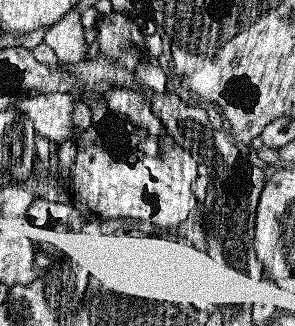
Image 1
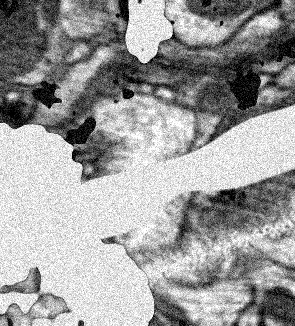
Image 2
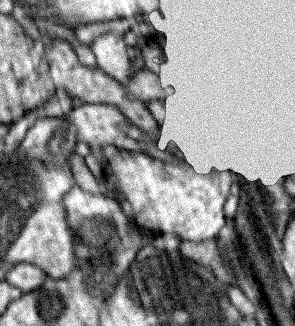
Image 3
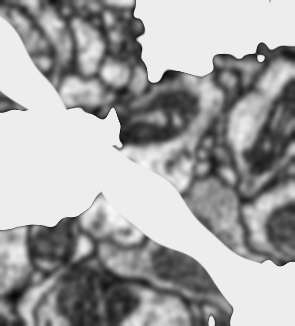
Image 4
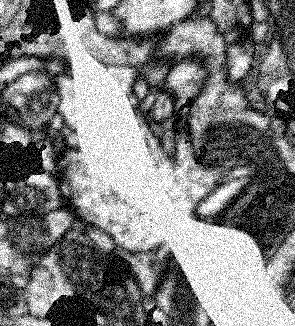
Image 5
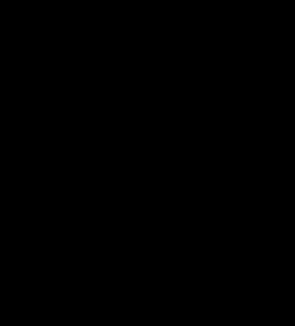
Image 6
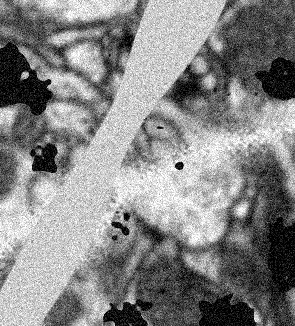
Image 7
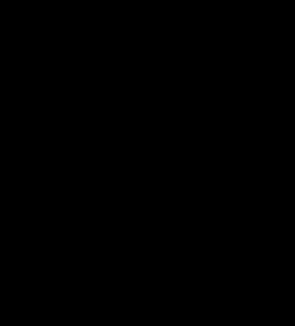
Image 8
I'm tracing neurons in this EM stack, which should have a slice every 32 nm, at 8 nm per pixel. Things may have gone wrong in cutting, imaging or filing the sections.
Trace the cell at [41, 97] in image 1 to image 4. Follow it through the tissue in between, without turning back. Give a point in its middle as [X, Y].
[78, 94]

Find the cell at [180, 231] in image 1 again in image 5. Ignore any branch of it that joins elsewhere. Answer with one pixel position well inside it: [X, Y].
[150, 267]

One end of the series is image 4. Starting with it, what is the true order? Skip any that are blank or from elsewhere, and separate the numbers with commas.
4, 2, 7, 3, 5, 1

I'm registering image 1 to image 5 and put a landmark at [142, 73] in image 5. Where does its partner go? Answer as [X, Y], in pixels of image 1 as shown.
[79, 99]

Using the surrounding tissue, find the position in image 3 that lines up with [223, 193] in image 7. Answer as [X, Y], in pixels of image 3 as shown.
[218, 191]

